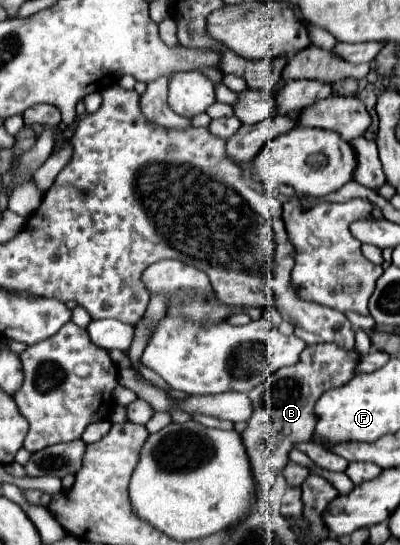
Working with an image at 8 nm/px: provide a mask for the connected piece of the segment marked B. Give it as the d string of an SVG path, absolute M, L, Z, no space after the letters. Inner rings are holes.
M336 344L306 346L300 354L298 364L286 366L286 368L270 374L266 382L258 384L248 394L252 400L254 414L250 416L248 426L242 432L242 440L248 450L252 470L258 480L258 488L260 488L254 512L264 504L266 494L268 494L272 482L276 480L278 470L282 470L288 462L290 450L296 444L308 442L312 438L314 424L316 424L312 410L314 410L316 400L322 396L322 392L326 392L334 386L346 384L352 378L356 362L358 362L358 354L354 350L346 352Z

